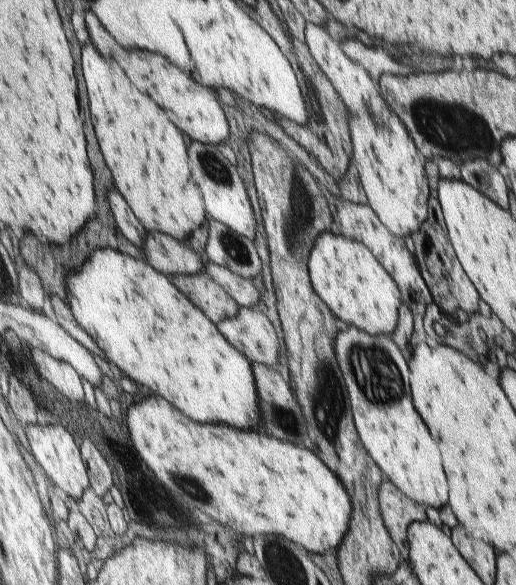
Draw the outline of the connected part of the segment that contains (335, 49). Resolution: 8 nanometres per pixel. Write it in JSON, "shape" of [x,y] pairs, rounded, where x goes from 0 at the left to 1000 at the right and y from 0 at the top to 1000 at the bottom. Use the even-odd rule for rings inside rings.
{"shape":[[[595,38],[589,60],[607,103],[647,145],[680,193],[676,224],[684,241],[684,272],[715,354],[758,400],[773,403],[808,395],[812,385],[828,374],[831,359],[826,270],[806,251],[779,205],[742,171],[734,145],[723,140],[694,106],[680,103],[661,85],[630,46]]]}

